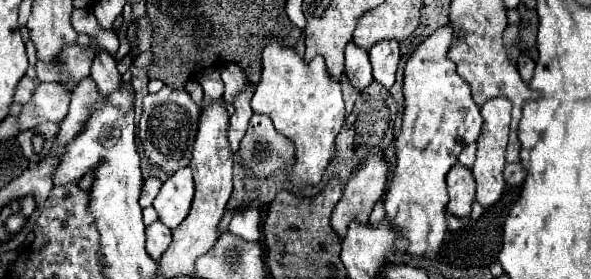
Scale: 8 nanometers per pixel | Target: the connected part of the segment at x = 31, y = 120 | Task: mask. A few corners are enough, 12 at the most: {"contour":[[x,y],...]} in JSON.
{"contour":[[39,83],[23,105],[19,129],[59,123],[69,111],[61,83]]}

